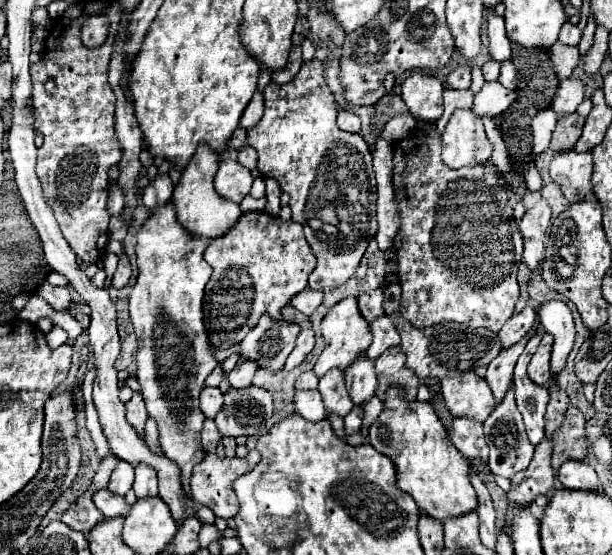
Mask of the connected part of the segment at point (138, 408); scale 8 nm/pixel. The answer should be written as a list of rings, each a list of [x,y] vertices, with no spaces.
[[[134,392],[134,396],[126,404],[126,418],[136,428],[140,438],[144,438],[144,422],[148,418],[148,412],[146,412],[146,406],[144,406],[144,400],[142,400],[140,392]]]

